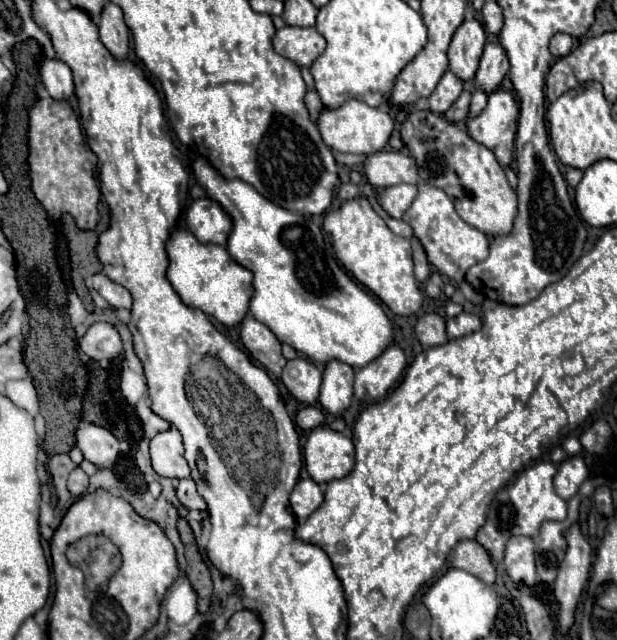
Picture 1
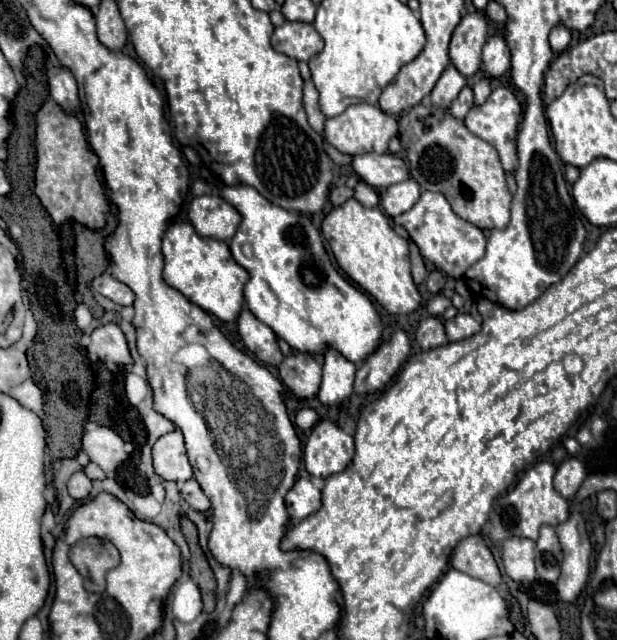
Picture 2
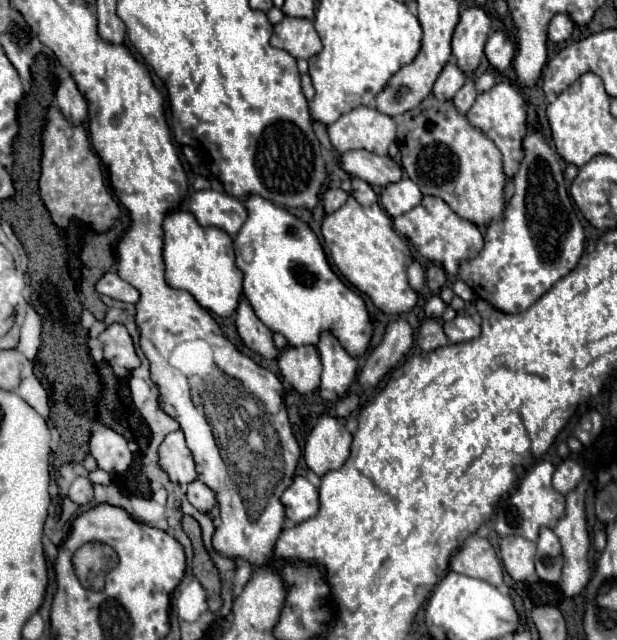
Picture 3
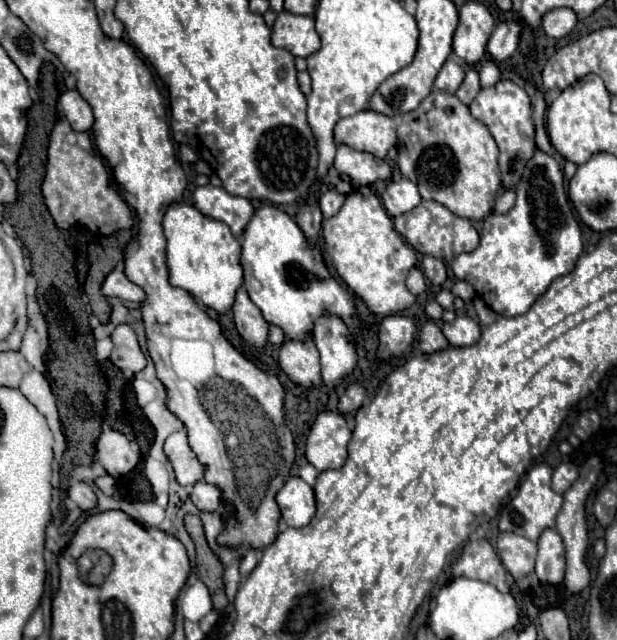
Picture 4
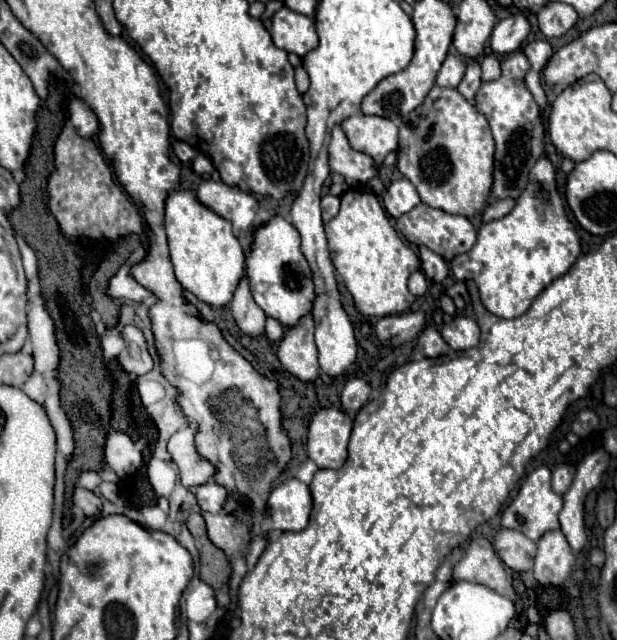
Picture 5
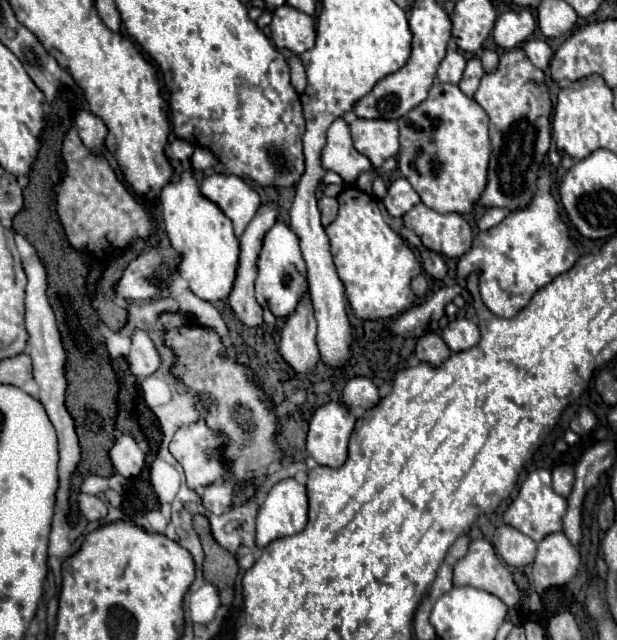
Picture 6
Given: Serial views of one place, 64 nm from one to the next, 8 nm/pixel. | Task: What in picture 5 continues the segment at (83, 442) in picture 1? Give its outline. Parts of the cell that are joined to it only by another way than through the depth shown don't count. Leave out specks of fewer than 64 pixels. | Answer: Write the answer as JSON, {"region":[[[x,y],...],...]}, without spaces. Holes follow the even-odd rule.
{"region":[[[114,430],[108,432],[104,460],[120,478],[134,474],[142,466],[142,454],[130,440],[130,436]]]}

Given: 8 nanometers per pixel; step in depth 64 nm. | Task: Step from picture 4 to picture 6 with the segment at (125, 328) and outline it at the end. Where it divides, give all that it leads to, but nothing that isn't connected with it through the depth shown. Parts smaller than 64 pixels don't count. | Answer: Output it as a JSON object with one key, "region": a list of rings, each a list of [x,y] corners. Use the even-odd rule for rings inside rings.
{"region":[[[144,330],[134,332],[132,348],[126,358],[128,358],[128,366],[130,366],[132,374],[138,378],[152,376],[160,366],[160,354],[158,354],[154,342],[150,340],[148,332],[144,332]]]}

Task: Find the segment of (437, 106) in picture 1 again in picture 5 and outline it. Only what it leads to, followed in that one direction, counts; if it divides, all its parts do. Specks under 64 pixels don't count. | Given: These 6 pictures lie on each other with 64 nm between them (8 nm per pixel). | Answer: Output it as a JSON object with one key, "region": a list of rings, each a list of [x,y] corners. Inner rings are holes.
{"region":[[[448,54],[448,58],[442,62],[442,68],[436,76],[436,84],[456,88],[464,76],[464,70],[466,70],[466,64],[462,62],[462,58],[456,54]]]}

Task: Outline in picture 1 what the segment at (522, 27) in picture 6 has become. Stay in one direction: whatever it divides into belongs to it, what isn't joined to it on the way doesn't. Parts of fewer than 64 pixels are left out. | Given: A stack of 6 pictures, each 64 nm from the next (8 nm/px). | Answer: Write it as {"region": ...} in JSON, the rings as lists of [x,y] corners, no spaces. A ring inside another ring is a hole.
{"region":[[[488,42],[484,46],[484,56],[480,58],[480,68],[476,72],[476,86],[486,92],[496,90],[506,76],[508,66],[508,56],[500,42]]]}

